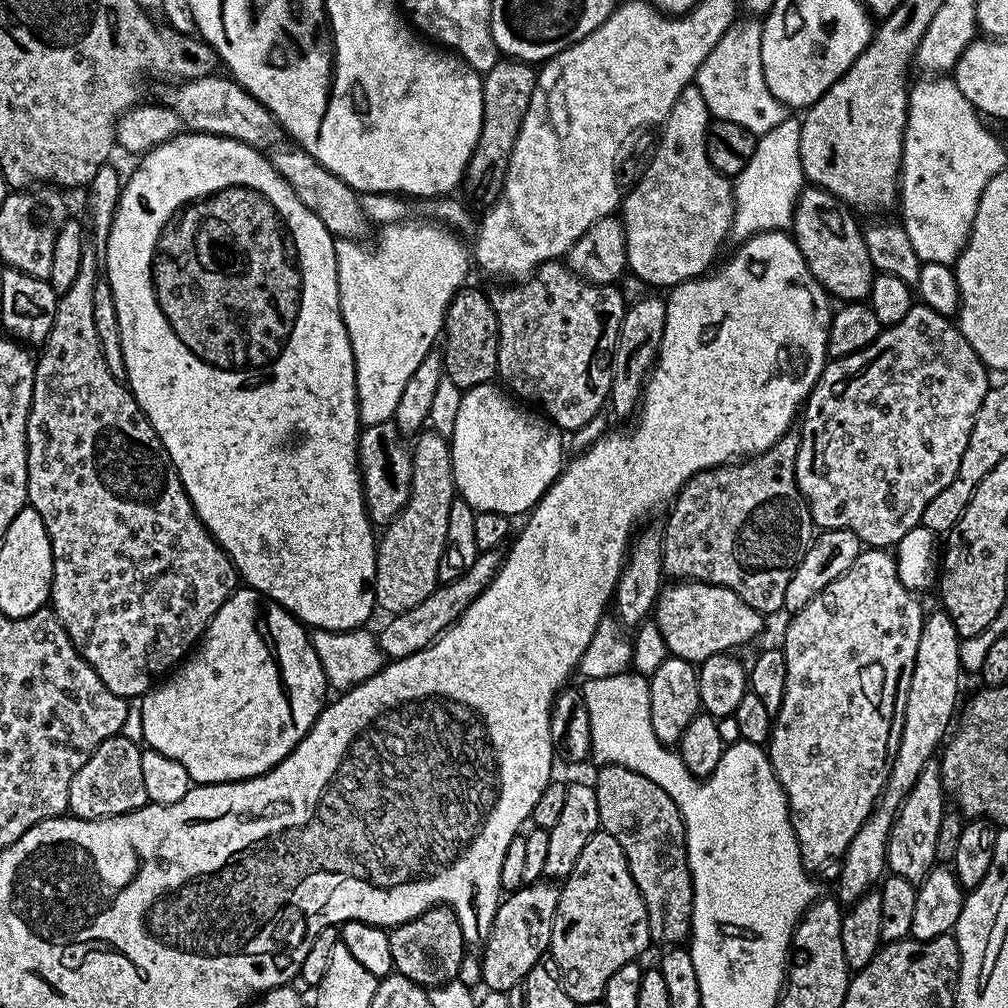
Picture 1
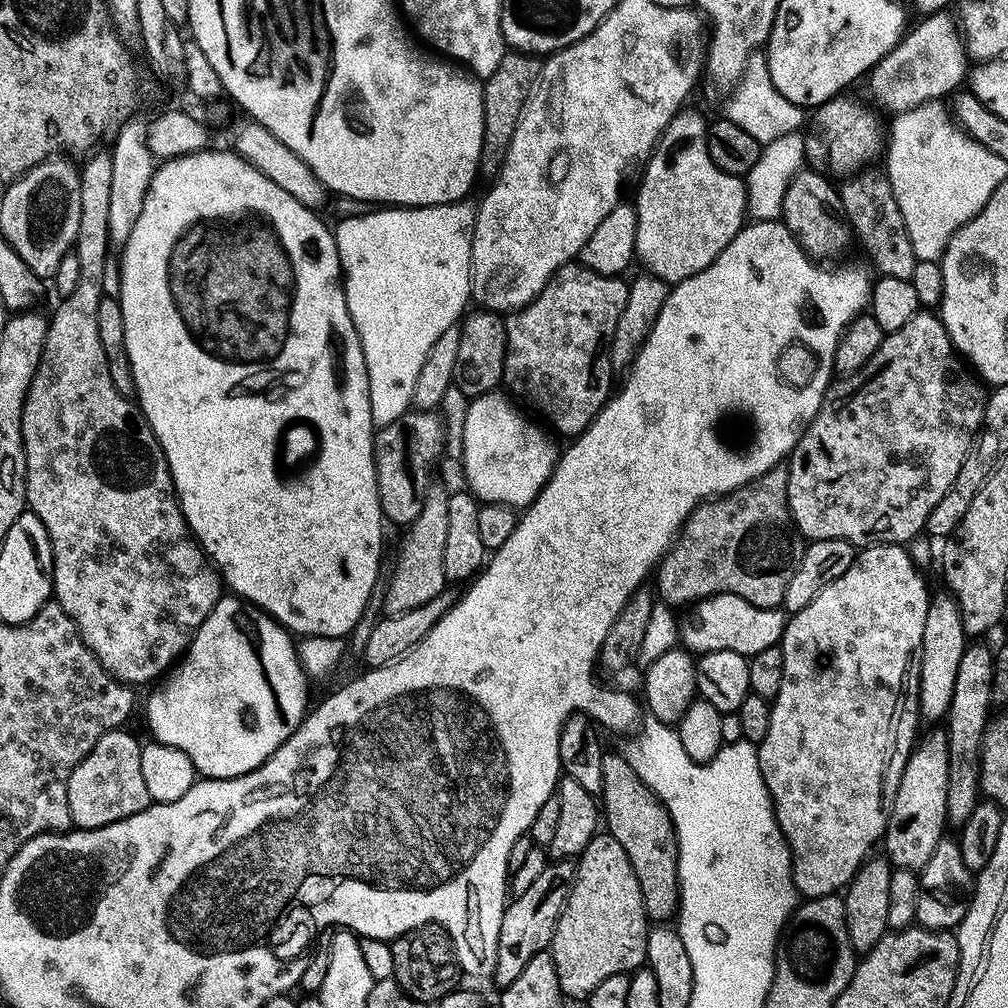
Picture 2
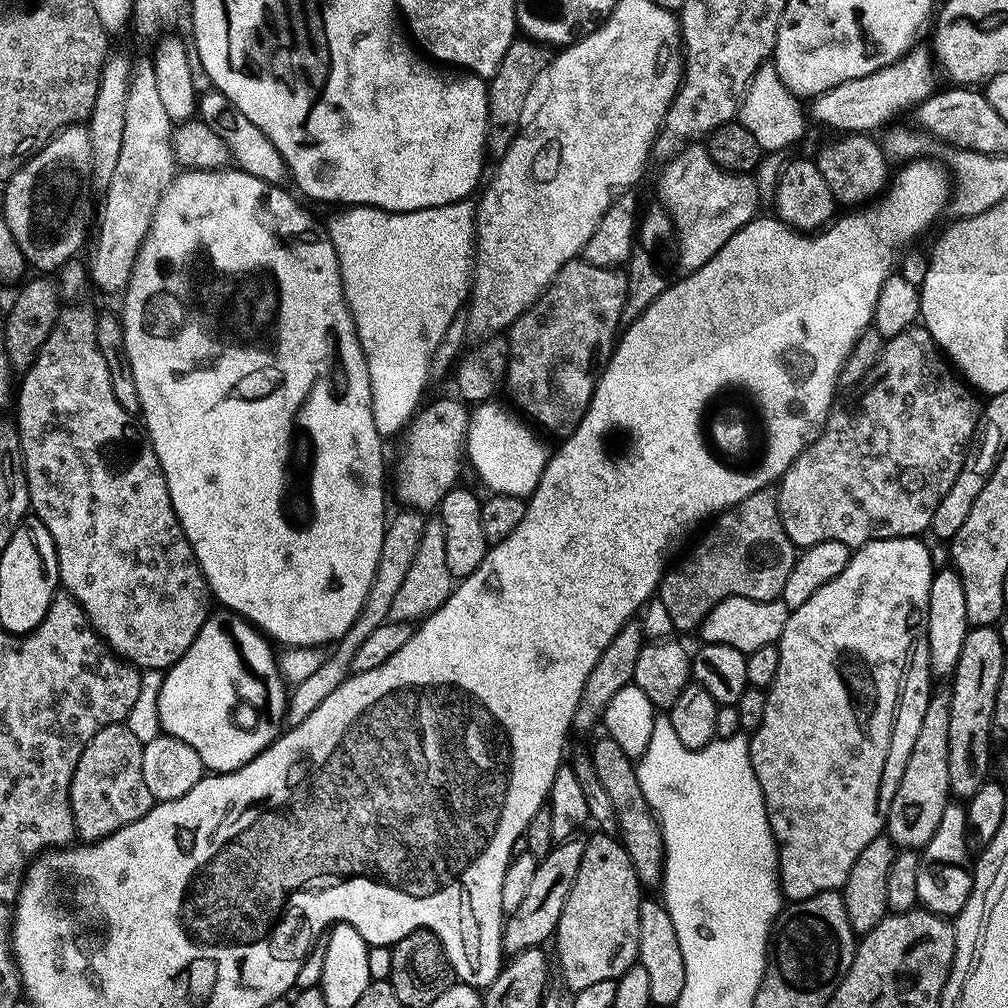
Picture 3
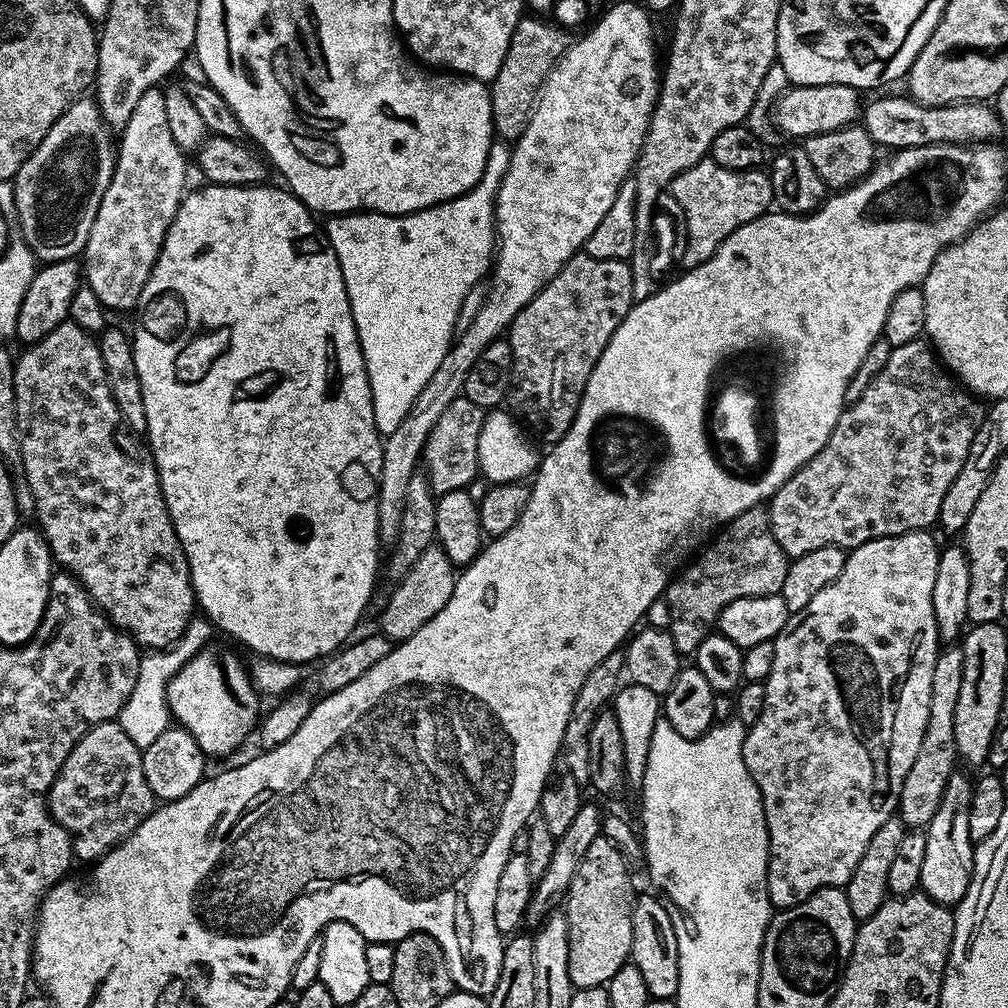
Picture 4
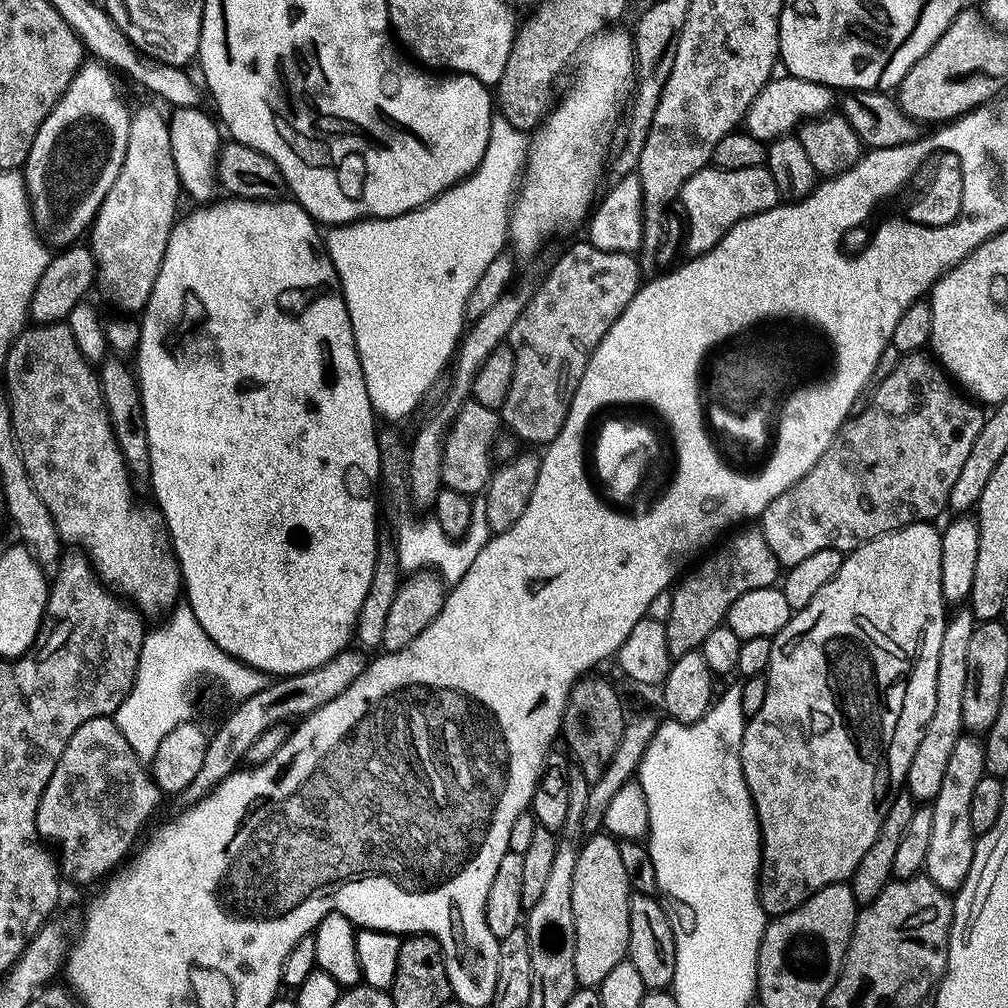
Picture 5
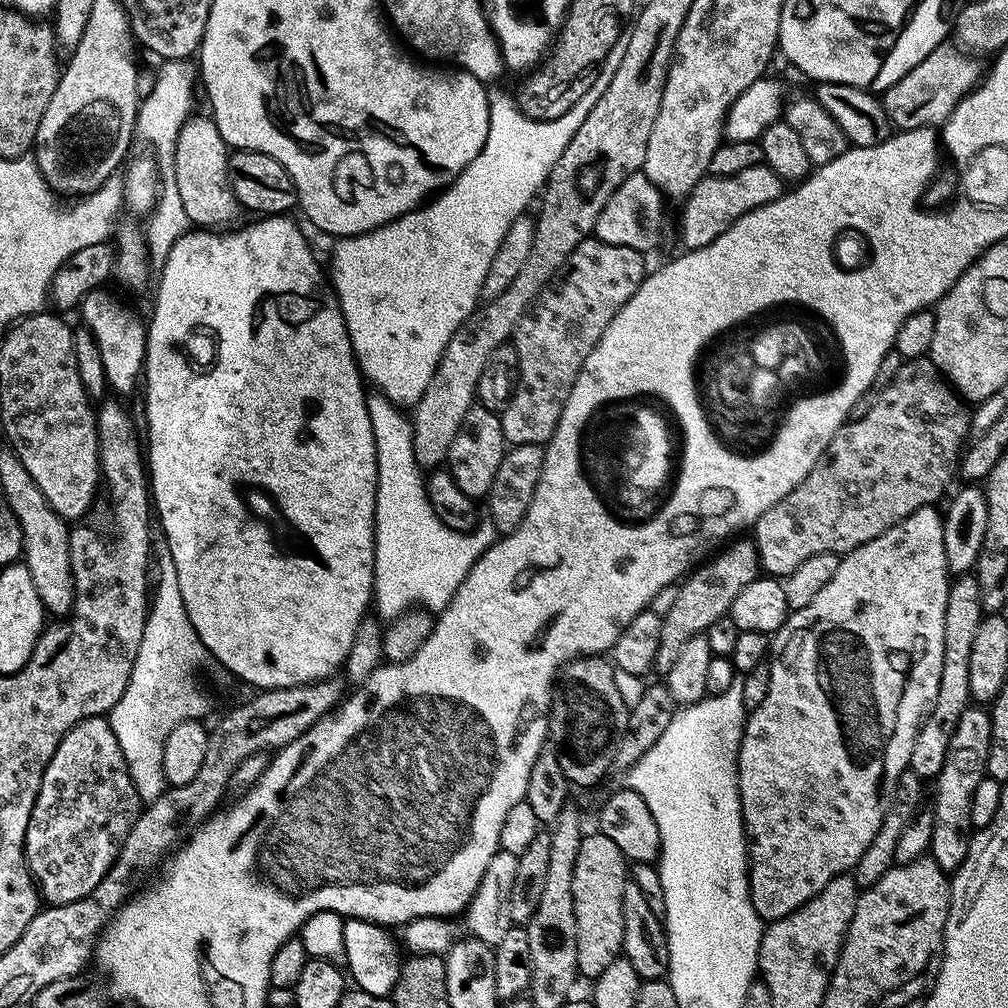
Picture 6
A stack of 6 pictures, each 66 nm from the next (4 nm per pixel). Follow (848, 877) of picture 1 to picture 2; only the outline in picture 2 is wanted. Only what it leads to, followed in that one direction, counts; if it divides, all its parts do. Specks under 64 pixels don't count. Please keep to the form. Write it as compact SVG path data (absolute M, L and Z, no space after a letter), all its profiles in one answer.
M947 591L933 595L928 601L922 635L919 715L928 722L940 722L947 717L954 698L954 678L958 678L958 662L968 645L968 635L955 596Z

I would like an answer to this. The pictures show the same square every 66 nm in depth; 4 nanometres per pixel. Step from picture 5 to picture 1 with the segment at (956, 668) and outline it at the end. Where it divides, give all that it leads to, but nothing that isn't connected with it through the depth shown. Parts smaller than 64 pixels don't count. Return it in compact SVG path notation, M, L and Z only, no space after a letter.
M929 762L918 774L918 782L906 794L902 806L892 823L886 846L887 871L893 876L906 878L914 885L921 885L929 879L932 867L937 867L936 847L938 830L946 811L946 793L940 782L939 763Z

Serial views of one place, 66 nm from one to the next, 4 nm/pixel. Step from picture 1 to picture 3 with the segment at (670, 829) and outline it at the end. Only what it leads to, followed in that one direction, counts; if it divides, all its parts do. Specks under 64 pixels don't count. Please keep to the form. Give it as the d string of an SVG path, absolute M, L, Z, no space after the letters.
M602 738L590 748L590 755L594 762L594 770L598 770L598 782L606 786L606 794L610 794L610 803L614 805L614 810L618 814L618 839L623 844L626 854L630 854L630 862L634 866L636 877L640 879L641 885L659 885L664 875L664 839L660 833L660 824L642 794L634 760L622 752L618 743L609 738Z

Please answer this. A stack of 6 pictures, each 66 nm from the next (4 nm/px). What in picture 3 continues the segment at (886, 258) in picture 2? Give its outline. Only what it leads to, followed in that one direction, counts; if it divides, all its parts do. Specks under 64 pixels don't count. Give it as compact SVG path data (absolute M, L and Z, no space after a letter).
M865 133L844 134L815 155L818 170L821 171L830 192L834 194L837 205L841 207L856 208L865 205L881 195L889 183L887 153L881 143L879 145L871 138L871 135Z

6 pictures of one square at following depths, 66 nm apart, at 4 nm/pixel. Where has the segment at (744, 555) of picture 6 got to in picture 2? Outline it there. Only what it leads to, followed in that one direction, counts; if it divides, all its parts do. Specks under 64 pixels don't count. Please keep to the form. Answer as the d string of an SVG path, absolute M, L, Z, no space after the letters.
M777 466L771 468L770 471L751 480L749 484L743 484L740 488L736 488L733 492L726 496L717 496L709 498L703 504L697 504L696 508L686 518L686 522L681 526L675 540L672 541L672 547L664 554L663 560L660 561L654 572L654 581L656 580L655 591L660 591L659 599L663 603L673 606L685 604L691 605L693 602L703 600L705 596L717 596L720 592L729 592L730 594L738 594L738 598L746 598L746 602L750 602L759 608L780 608L784 602L786 594L786 586L790 586L790 578L794 578L796 567L800 564L800 558L804 554L806 544L799 532L796 530L795 524L792 522L792 515L788 509L788 470L787 467Z

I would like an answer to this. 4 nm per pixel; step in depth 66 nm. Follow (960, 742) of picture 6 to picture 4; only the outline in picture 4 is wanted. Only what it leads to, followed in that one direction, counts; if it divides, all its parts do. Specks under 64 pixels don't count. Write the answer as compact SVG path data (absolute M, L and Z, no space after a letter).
M954 770L946 782L946 790L942 790L942 802L938 802L938 810L934 810L934 818L928 824L924 837L926 838L926 858L922 865L920 888L928 899L955 906L968 893L968 888L974 879L972 867L976 864L974 841L970 838L970 802L972 801L973 777L968 777L967 771Z

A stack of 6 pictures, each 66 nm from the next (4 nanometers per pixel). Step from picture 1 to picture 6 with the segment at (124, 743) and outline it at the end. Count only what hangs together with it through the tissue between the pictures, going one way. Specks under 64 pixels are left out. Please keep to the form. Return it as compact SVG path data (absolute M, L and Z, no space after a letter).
M103 716L86 718L75 724L66 738L58 742L58 750L54 750L54 758L50 758L42 774L42 786L26 826L24 859L28 861L28 870L40 889L43 903L48 906L69 904L91 894L118 858L122 842L126 842L126 834L130 834L130 826L134 826L141 811L142 801L136 783L128 773L128 763L112 725Z

